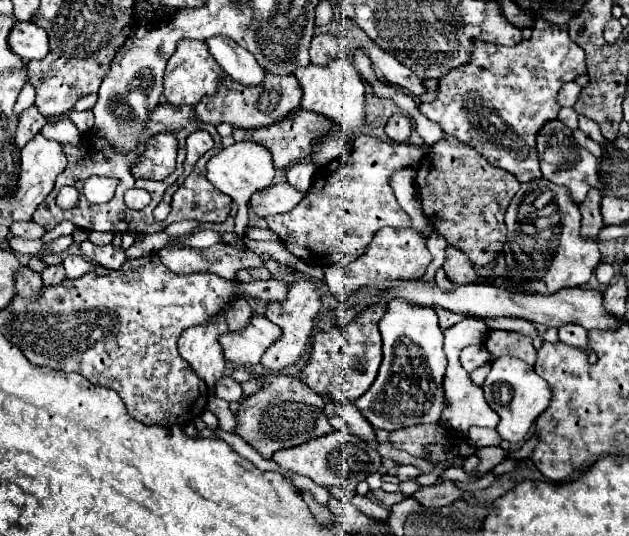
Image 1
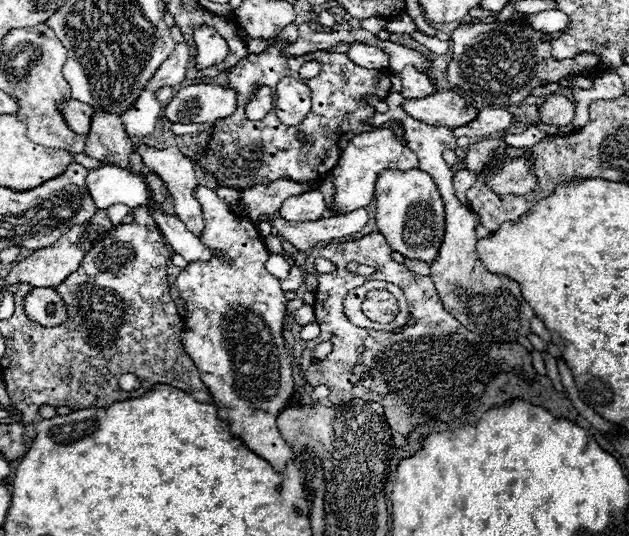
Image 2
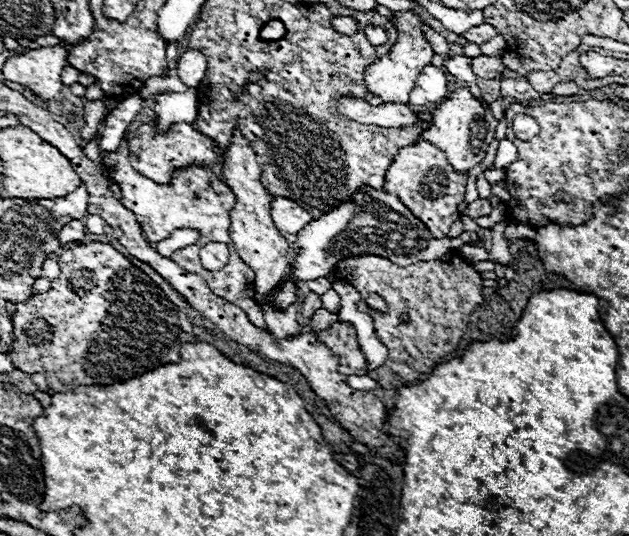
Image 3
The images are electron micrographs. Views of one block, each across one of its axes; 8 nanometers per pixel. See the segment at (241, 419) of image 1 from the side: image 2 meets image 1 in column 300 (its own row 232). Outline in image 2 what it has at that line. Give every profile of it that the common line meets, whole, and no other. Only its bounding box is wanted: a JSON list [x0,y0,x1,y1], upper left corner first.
[376,170,444,264]

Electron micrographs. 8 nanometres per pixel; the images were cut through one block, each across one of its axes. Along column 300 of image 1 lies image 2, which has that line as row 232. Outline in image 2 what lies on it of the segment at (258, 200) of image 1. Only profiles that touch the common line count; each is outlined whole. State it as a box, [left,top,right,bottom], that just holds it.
[134,144,204,236]

